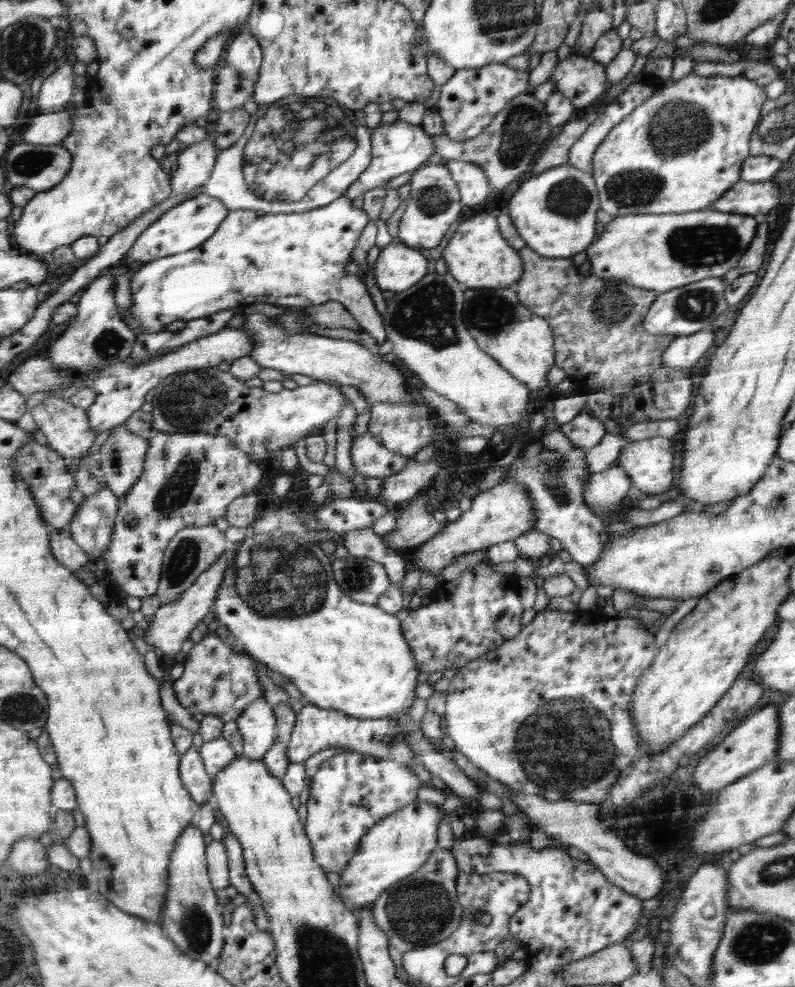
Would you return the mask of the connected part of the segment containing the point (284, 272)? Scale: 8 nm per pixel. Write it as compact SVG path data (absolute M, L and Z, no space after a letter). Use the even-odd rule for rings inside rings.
M344 196L336 201L332 201L330 205L321 206L306 212L296 212L290 214L264 214L258 216L256 211L250 209L238 209L228 213L228 222L224 222L224 226L220 226L220 230L216 231L216 238L209 238L208 242L204 241L204 246L197 246L195 249L187 250L183 253L178 253L172 256L156 259L147 263L139 264L132 271L130 280L131 290L131 307L129 311L122 315L123 320L130 327L131 331L136 334L142 333L158 333L164 330L174 320L190 321L194 318L208 317L209 314L219 313L220 310L232 309L233 307L244 307L254 302L270 303L278 306L305 308L308 306L316 306L317 304L324 304L328 300L337 300L344 308L352 314L357 320L357 323L365 332L376 340L376 348L381 346L387 339L386 327L383 325L383 319L372 301L366 286L360 282L356 276L350 276L344 273L344 270L351 262L351 254L355 250L356 243L359 237L362 236L363 230L370 224L370 216L364 209L355 208L352 205L352 199Z

